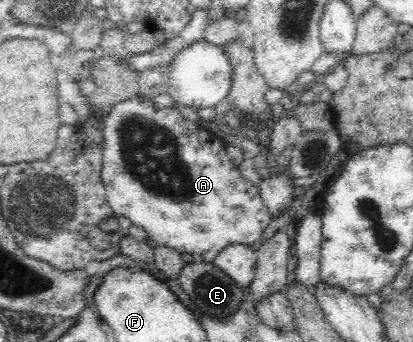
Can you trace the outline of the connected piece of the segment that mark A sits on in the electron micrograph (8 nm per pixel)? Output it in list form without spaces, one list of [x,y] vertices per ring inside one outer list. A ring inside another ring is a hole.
[[[139,94],[135,98],[124,99],[114,103],[108,112],[98,115],[94,121],[101,131],[102,142],[102,162],[100,176],[103,187],[107,195],[109,207],[115,214],[126,217],[132,225],[141,225],[144,227],[148,238],[153,239],[158,247],[167,246],[177,250],[177,252],[187,251],[192,253],[197,259],[204,262],[211,262],[212,259],[225,247],[234,243],[253,244],[253,242],[267,229],[267,225],[272,220],[269,208],[265,206],[264,200],[261,198],[259,185],[253,185],[245,180],[239,171],[239,168],[233,164],[231,157],[227,155],[227,144],[215,134],[202,129],[198,122],[185,119],[180,112],[174,107],[159,107],[151,98],[143,97]]]

